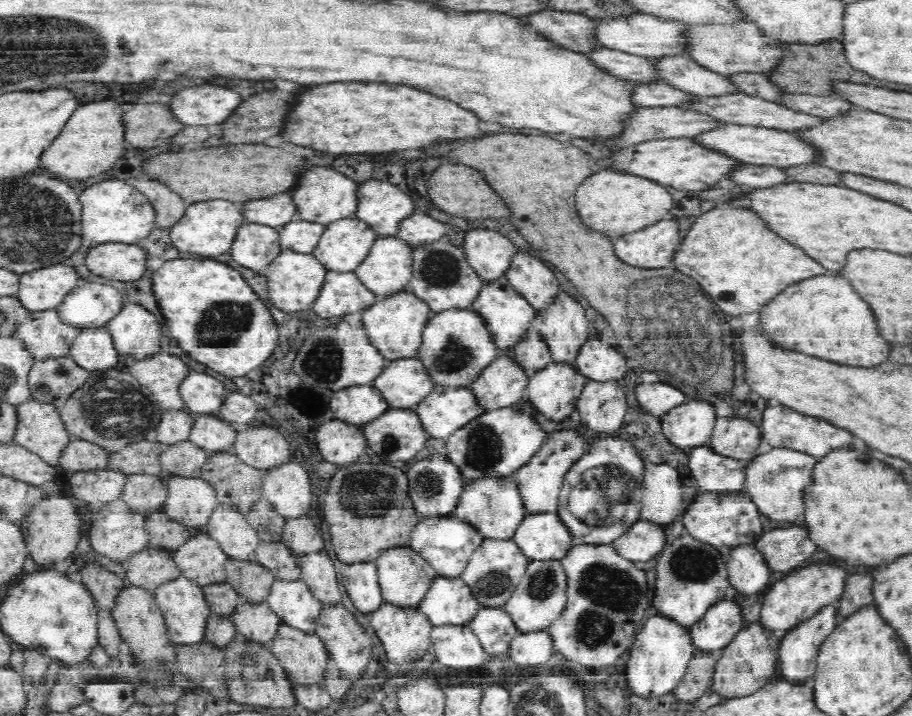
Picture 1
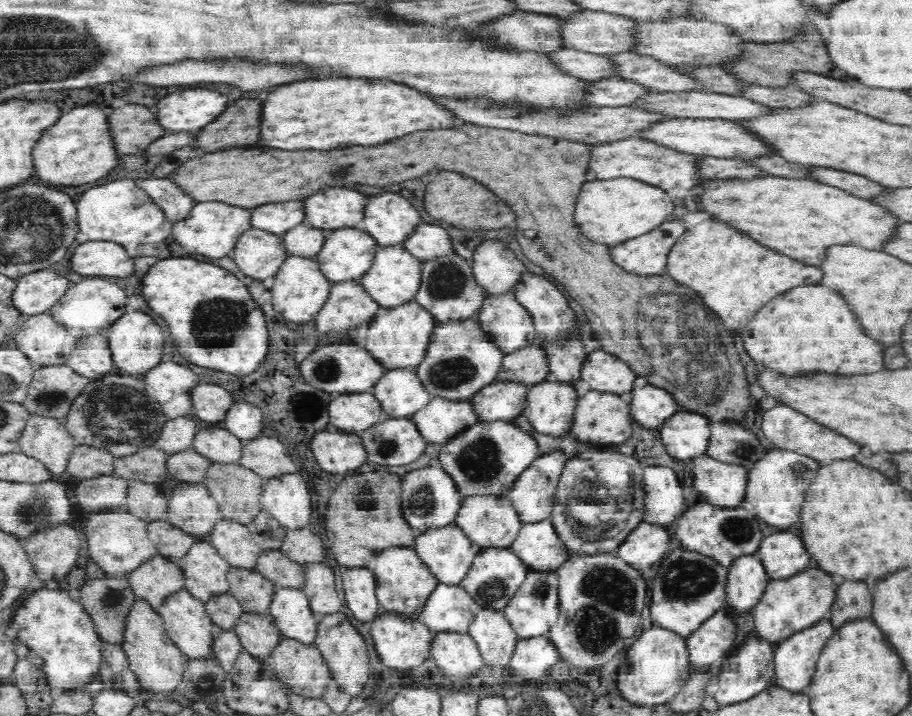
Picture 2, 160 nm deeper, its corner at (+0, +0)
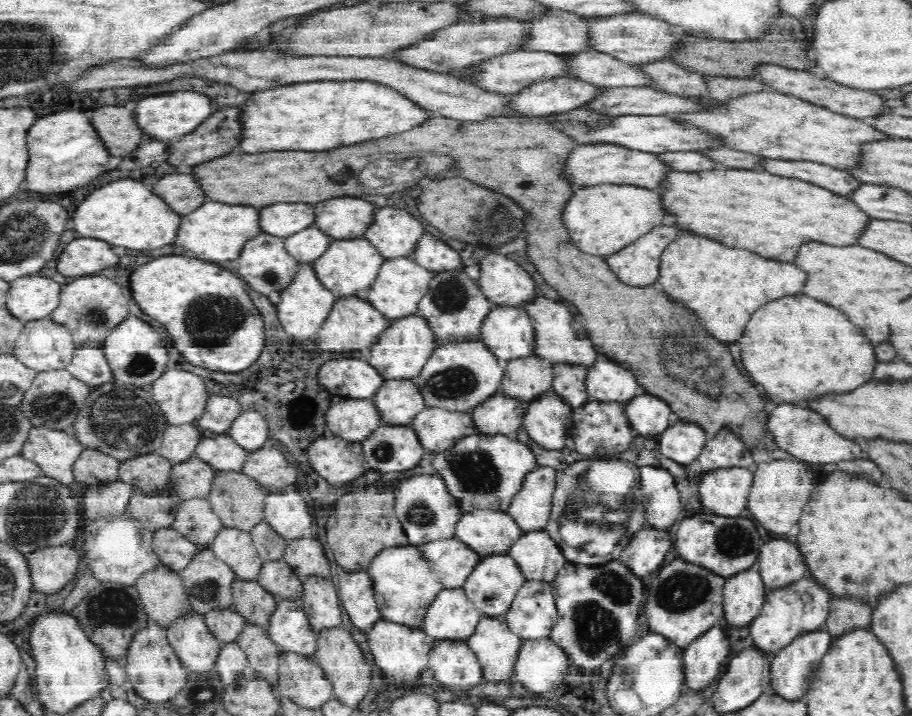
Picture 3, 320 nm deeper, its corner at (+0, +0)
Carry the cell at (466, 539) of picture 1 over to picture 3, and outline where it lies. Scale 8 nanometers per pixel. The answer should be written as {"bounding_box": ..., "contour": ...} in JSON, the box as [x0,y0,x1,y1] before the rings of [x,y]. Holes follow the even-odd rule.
{"bounding_box":[419,536,480,588],"contour":[[[456,536],[436,538],[436,540],[430,540],[430,542],[424,542],[419,548],[422,557],[430,563],[432,570],[439,576],[440,582],[446,588],[462,587],[480,558],[473,548],[470,548],[470,546]]]}

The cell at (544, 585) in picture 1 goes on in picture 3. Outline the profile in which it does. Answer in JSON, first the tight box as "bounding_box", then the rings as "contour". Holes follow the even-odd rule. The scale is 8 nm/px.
{"bounding_box":[504,580,558,640],"contour":[[[527,580],[504,614],[510,630],[526,640],[546,638],[558,620],[553,581]]]}

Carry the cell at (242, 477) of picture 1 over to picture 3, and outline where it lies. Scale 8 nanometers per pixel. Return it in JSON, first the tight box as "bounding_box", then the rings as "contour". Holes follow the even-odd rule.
{"bounding_box":[208,470,267,532],"contour":[[[220,470],[216,471],[208,490],[210,506],[223,522],[223,526],[236,527],[249,532],[249,530],[264,520],[264,498],[267,490],[251,476],[242,473],[242,470]]]}

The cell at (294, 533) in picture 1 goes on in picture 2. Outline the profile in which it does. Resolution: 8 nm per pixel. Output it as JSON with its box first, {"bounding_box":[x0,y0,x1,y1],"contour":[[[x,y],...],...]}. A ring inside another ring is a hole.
{"bounding_box":[281,526,326,563],"contour":[[[310,526],[286,529],[286,536],[281,544],[281,551],[288,558],[299,563],[322,562],[325,560],[326,543],[318,534],[310,530]]]}

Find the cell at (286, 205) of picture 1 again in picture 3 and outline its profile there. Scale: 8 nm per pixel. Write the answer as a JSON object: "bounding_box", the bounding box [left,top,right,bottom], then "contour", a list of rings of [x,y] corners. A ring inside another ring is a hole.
{"bounding_box":[260,204,314,237],"contour":[[[272,204],[260,210],[260,228],[274,236],[287,237],[313,225],[314,209],[300,204]]]}

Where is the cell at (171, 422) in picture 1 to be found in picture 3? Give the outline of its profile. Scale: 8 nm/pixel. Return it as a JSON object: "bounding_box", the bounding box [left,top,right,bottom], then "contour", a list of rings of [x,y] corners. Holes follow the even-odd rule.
{"bounding_box":[156,422,200,461],"contour":[[[186,422],[184,424],[169,424],[164,431],[162,442],[156,452],[168,461],[186,461],[195,454],[195,448],[200,440],[200,430],[197,425]]]}

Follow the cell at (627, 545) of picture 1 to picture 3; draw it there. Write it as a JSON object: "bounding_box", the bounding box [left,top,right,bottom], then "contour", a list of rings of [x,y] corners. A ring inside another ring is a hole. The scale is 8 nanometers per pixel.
{"bounding_box":[620,526,672,578],"contour":[[[644,526],[632,536],[630,544],[624,547],[620,560],[642,578],[662,567],[672,544],[672,536],[668,536],[664,530]]]}

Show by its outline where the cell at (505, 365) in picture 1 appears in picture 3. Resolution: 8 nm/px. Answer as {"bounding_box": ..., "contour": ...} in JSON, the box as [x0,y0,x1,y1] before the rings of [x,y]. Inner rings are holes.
{"bounding_box":[470,391,527,435],"contour":[[[497,391],[470,410],[478,432],[514,435],[523,426],[527,404],[515,396]]]}

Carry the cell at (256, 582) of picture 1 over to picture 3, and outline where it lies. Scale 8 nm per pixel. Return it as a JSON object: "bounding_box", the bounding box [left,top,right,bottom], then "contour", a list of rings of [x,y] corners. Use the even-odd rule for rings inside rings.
{"bounding_box":[231,577,278,627],"contour":[[[237,577],[234,578],[234,582],[231,584],[231,599],[232,607],[242,614],[248,623],[266,627],[269,626],[269,620],[278,601],[278,597],[267,588],[264,588],[257,579],[244,580]]]}

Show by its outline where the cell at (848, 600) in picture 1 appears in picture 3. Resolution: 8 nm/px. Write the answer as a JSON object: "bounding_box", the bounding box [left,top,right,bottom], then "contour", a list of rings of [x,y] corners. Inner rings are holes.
{"bounding_box":[824,596,872,636],"contour":[[[834,596],[831,599],[831,611],[824,624],[834,636],[852,630],[852,628],[868,628],[872,618],[872,606],[858,602],[856,598]]]}

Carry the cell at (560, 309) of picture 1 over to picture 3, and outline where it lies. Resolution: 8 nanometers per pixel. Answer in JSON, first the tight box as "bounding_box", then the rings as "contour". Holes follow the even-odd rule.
{"bounding_box":[552,360,590,409],"contour":[[[562,360],[562,362],[553,362],[552,371],[552,390],[574,409],[590,399],[585,387],[588,366]]]}

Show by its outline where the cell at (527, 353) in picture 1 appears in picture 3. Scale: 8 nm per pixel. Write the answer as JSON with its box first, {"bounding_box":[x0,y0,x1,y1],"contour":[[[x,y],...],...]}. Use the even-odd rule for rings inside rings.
{"bounding_box":[500,354,553,404],"contour":[[[528,354],[528,356],[522,356],[522,358],[512,358],[503,364],[505,374],[503,375],[500,391],[504,391],[505,394],[515,396],[516,398],[528,404],[534,400],[536,396],[547,392],[548,388],[551,388],[553,383],[553,361],[548,358],[542,358],[538,354]]]}

